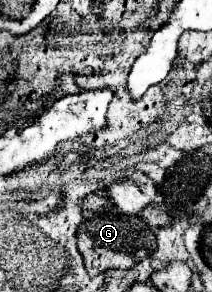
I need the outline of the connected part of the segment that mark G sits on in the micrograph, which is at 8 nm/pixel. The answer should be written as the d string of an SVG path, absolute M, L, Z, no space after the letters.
M110 208L104 212L86 212L84 218L86 220L78 230L78 248L90 276L98 276L110 268L134 268L142 258L152 256L152 250L156 248L156 236L140 216L128 216Z

